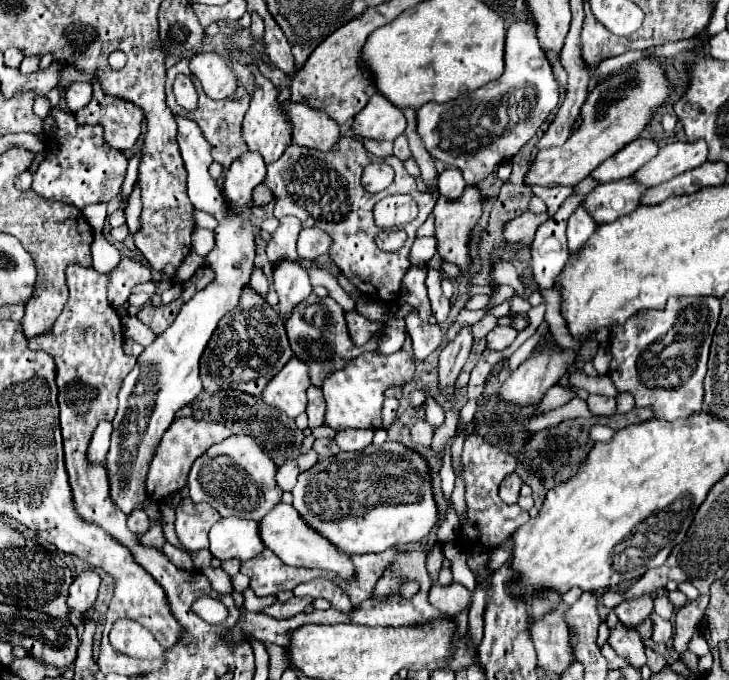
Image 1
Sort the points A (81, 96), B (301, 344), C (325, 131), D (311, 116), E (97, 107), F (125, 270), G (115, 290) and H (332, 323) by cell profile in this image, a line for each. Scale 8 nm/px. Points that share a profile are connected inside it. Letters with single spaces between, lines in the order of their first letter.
A
B H
C D
E
F G

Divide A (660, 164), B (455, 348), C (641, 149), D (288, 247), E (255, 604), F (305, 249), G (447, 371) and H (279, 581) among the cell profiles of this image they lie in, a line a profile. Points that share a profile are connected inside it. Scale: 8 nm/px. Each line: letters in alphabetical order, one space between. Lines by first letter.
A
B G
C
D
E
F
H

